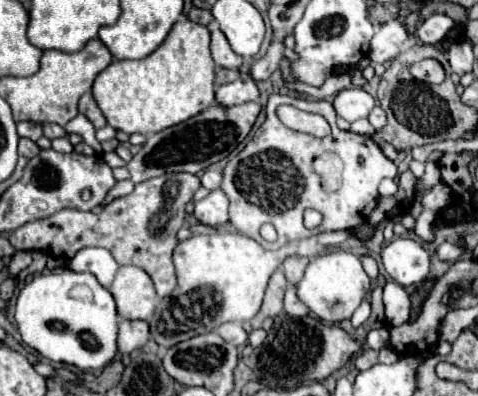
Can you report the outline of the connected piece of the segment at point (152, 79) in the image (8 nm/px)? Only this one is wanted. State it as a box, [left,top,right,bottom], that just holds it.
[91,20,215,134]

